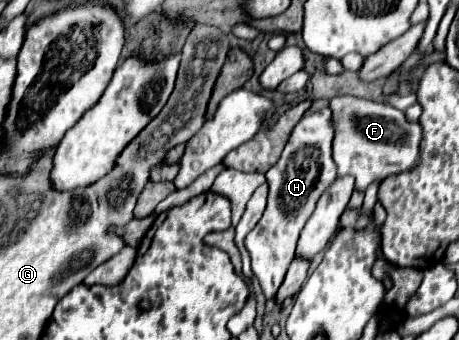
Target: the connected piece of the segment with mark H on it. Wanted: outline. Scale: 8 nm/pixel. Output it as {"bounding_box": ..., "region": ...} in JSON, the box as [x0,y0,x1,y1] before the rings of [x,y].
{"bounding_box":[245,106,337,298],"region":[[[323,106],[301,118],[301,122],[291,132],[279,162],[265,174],[269,182],[269,202],[261,220],[245,238],[245,246],[251,254],[251,270],[257,276],[265,298],[275,298],[277,288],[281,286],[281,280],[289,268],[289,260],[295,256],[295,246],[305,222],[313,214],[321,194],[337,178],[337,166],[331,158],[331,140],[331,110],[329,106]]]}

